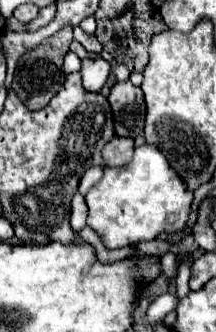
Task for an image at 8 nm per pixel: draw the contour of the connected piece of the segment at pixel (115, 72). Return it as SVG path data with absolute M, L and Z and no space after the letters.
M102 51L98 53L103 59L109 60L111 62L111 74L109 74L109 84L113 86L115 82L121 82L121 80L127 80L129 78L129 68L127 66L123 66L123 64L119 64L111 54L107 54L107 52Z

